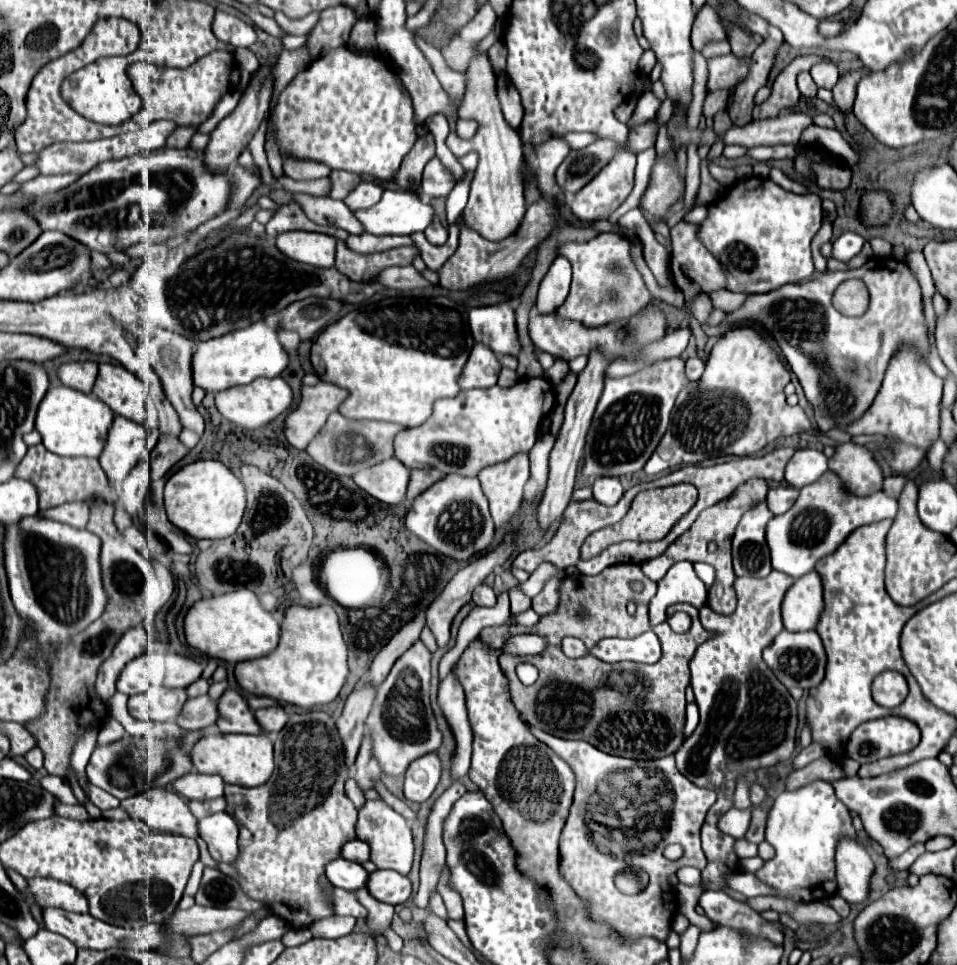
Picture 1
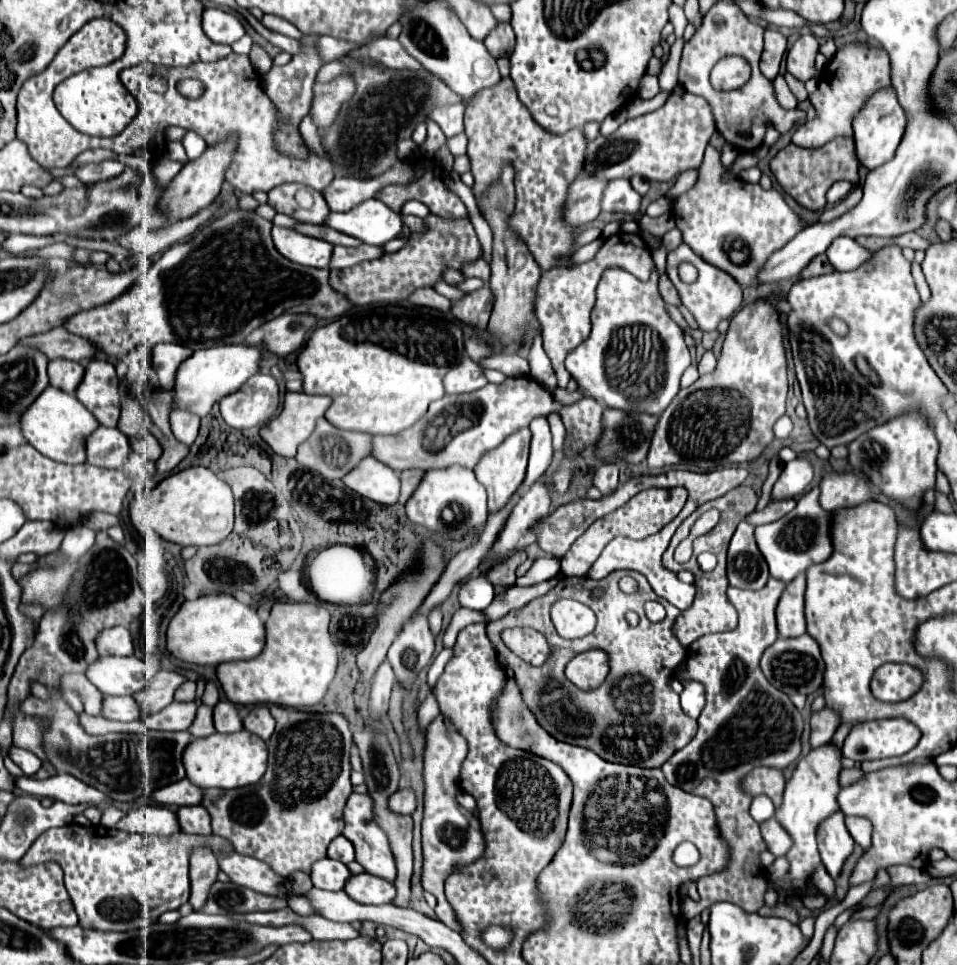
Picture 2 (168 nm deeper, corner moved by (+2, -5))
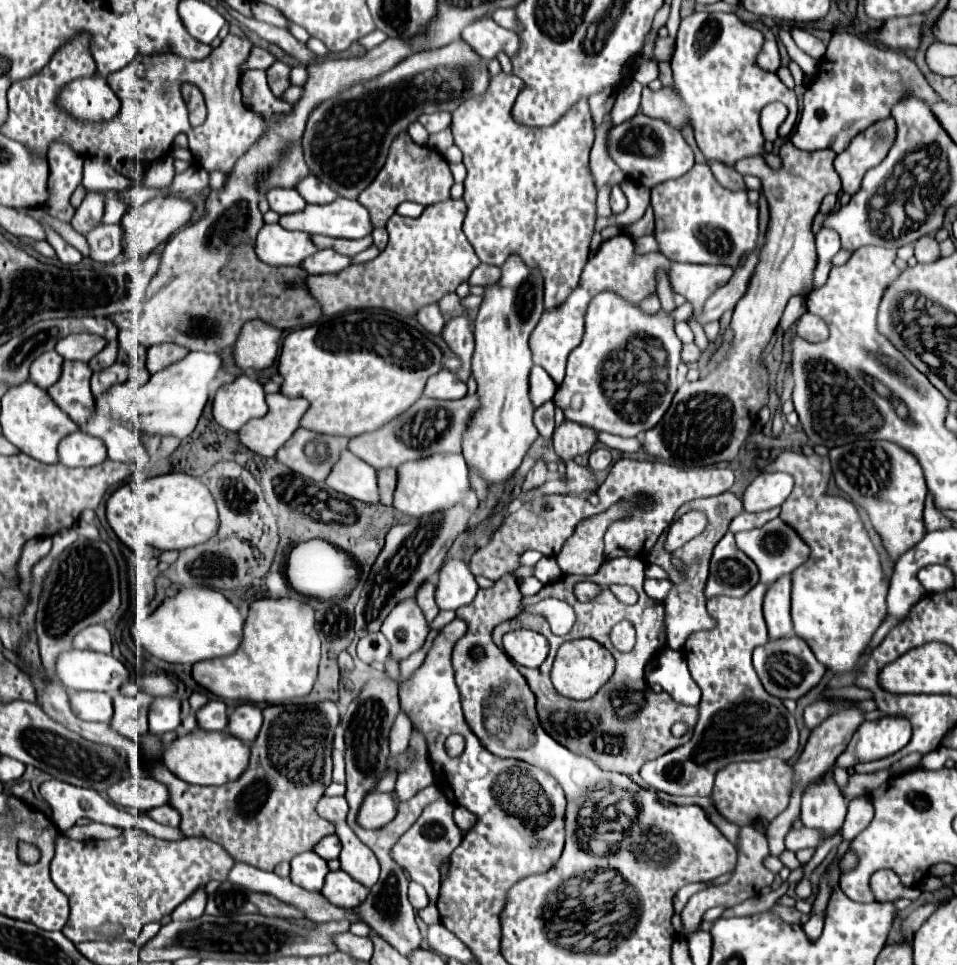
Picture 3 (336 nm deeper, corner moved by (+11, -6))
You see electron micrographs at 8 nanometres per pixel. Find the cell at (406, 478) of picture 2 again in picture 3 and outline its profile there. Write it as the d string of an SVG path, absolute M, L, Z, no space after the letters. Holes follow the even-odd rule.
M378 470L380 504L392 506L392 494L396 490L396 470Z

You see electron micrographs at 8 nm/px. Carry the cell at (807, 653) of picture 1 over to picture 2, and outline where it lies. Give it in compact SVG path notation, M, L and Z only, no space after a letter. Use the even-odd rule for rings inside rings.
M801 635L795 639L783 639L779 637L771 647L765 649L761 657L761 671L769 679L773 687L787 695L811 695L823 685L823 673L825 673L825 663L821 659L821 651L817 641L811 635Z

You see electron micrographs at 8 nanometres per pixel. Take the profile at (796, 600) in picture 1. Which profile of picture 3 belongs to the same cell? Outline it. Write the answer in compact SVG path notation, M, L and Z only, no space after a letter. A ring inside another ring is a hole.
M790 576L778 578L764 596L764 618L772 640L794 634L790 620Z

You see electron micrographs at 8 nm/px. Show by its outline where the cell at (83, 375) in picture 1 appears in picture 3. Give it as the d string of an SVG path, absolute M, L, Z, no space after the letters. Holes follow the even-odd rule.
M44 352L40 354L32 366L30 366L30 380L38 386L38 388L48 388L52 386L52 382L58 382L60 378L60 370L62 370L62 358L60 354L52 352Z

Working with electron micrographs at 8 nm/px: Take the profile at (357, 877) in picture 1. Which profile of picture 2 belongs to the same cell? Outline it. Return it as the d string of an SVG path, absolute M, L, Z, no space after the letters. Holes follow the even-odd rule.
M325 857L325 859L313 863L311 881L317 889L341 891L345 887L345 883L349 881L349 877L351 877L351 871L341 861L333 861L333 859Z

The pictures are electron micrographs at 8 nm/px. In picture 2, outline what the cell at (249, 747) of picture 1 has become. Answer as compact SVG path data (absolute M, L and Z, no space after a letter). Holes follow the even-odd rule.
M245 729L229 735L213 733L209 737L191 741L191 745L183 753L183 765L189 781L203 789L209 787L235 789L255 785L267 769L267 743Z

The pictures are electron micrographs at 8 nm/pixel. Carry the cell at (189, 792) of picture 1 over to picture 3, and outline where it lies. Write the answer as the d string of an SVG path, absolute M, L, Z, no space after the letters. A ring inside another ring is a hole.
M122 778L120 782L108 786L108 798L124 808L136 808L146 812L168 802L168 790L164 784L152 778Z

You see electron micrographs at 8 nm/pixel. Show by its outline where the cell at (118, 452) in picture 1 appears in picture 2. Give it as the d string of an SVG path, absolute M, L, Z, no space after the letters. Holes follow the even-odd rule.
M99 427L87 441L87 463L103 469L121 469L129 453L129 437L115 427Z

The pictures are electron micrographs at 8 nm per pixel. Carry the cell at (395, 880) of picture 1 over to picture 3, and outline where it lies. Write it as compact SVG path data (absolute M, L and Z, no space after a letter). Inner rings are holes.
M344 870L330 872L324 880L324 898L342 908L356 908L368 896L368 888L348 876Z

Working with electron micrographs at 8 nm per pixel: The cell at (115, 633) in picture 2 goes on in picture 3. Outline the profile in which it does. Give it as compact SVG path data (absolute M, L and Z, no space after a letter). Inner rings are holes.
M94 624L94 626L88 626L82 632L78 632L72 646L78 650L94 650L94 652L110 654L112 652L112 636L104 628L104 624Z

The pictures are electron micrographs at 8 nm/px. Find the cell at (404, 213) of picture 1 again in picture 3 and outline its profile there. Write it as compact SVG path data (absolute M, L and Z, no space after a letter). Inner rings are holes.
M336 198L328 204L306 204L304 210L282 216L280 226L330 238L364 238L372 232L368 210L358 200L348 198Z

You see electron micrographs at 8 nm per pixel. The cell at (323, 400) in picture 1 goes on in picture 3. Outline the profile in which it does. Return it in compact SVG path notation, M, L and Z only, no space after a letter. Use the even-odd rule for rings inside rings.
M266 394L266 404L268 414L264 418L250 420L240 428L238 438L248 450L264 458L272 458L300 426L300 418L308 410L308 402L304 398Z

